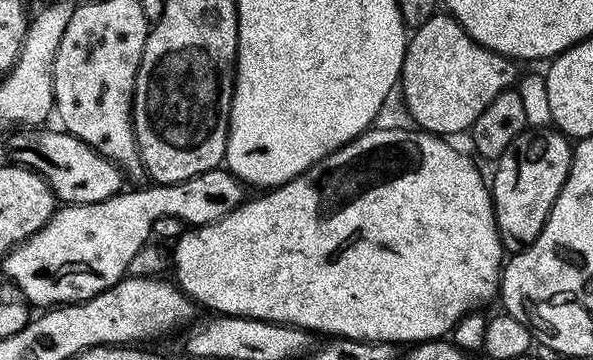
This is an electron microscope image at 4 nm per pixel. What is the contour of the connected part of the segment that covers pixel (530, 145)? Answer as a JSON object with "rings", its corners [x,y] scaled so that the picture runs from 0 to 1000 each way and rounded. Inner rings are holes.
{"rings":[[[889,356],[863,389],[860,408],[848,422],[845,439],[838,442],[835,461],[840,464],[833,472],[833,506],[830,494],[833,597],[840,614],[841,642],[852,644],[855,653],[860,647],[870,669],[880,672],[874,678],[897,675],[904,667],[904,656],[911,656],[931,567],[954,508],[963,436],[963,386],[939,356]]]}

